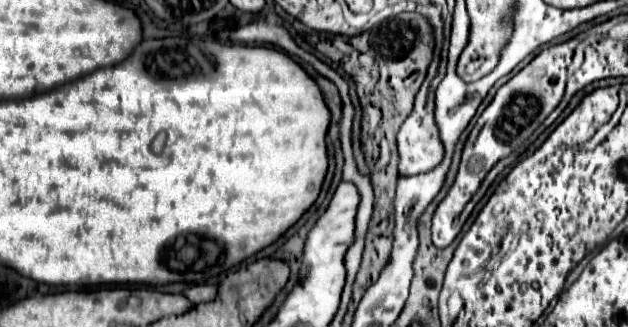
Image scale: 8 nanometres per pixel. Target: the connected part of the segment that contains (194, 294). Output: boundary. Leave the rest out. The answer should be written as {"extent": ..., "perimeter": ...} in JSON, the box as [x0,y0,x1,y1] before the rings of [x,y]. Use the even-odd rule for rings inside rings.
{"extent":[184,285,218,303],"perimeter":[[[192,285],[184,291],[184,295],[192,301],[192,303],[210,303],[216,299],[218,287],[216,285]]]}

